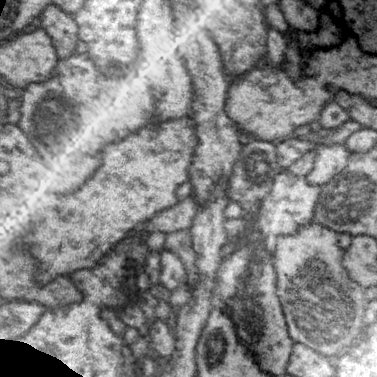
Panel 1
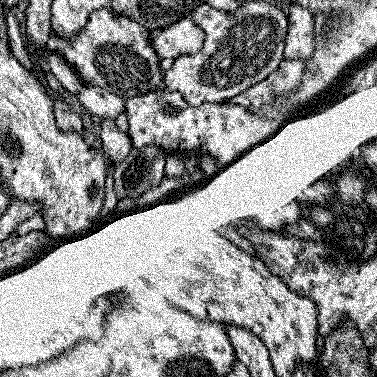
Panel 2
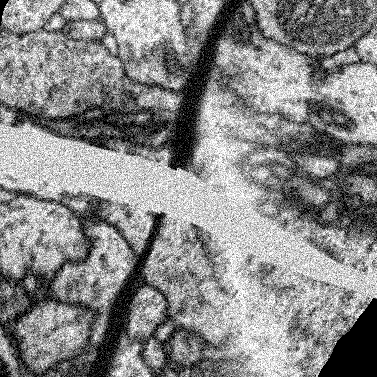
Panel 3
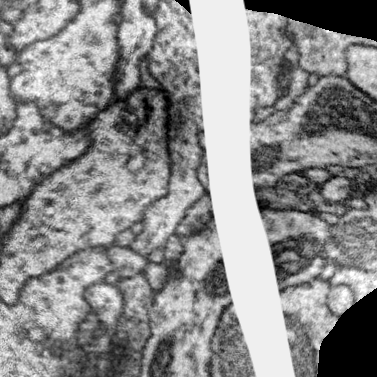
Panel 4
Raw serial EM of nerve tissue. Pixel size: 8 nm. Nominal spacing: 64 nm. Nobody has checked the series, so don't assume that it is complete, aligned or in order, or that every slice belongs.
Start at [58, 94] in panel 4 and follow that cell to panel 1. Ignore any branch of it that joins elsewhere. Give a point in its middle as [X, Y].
[105, 22]

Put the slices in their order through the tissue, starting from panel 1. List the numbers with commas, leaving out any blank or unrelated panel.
1, 2, 3, 4

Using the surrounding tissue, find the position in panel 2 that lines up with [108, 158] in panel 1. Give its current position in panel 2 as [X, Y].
[207, 311]

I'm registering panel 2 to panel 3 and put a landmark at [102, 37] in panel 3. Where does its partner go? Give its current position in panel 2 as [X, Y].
[28, 218]

